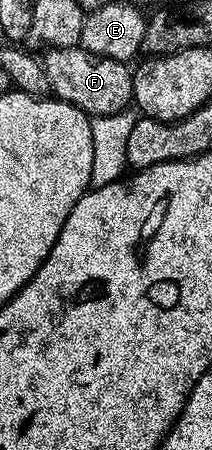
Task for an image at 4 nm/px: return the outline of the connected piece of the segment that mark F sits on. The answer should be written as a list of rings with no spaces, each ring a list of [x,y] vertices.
[[[79,46],[48,48],[43,51],[42,61],[48,89],[61,102],[74,104],[89,116],[101,118],[119,110],[129,109],[132,102],[133,67],[126,62],[99,58]]]

